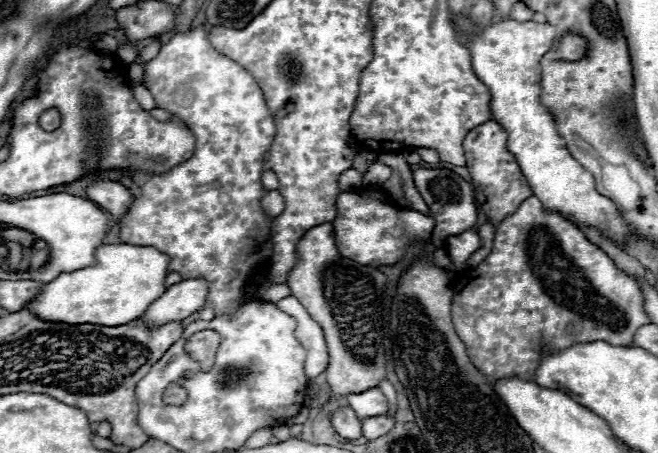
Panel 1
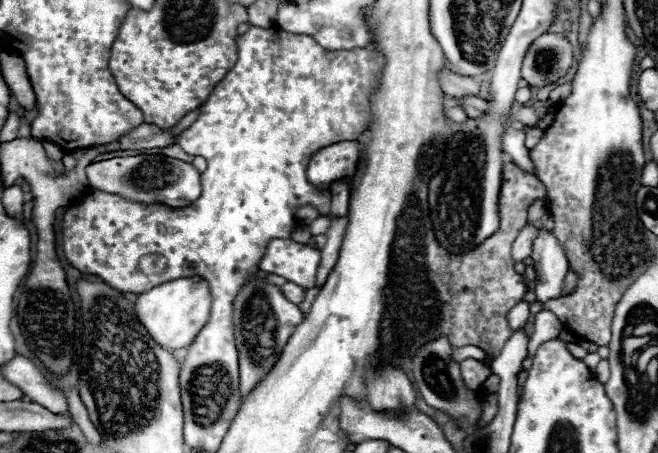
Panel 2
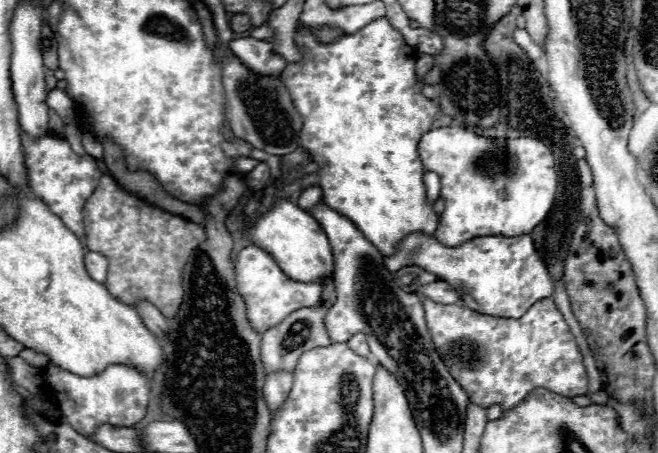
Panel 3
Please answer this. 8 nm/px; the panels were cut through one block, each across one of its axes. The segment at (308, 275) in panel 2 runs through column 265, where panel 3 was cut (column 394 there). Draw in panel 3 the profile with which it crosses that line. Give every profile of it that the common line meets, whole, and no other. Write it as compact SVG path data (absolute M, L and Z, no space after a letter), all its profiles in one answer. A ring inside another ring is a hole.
M410 234L398 244L394 256L384 258L384 266L390 272L404 266L420 266L462 292L462 302L470 310L500 318L520 318L534 302L554 294L554 282L528 234L512 238L478 236L454 248L448 248L436 238L428 238L424 234Z

